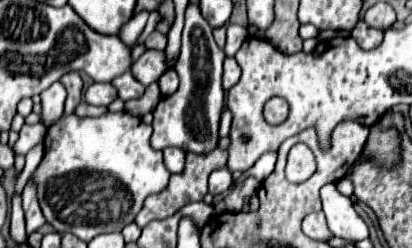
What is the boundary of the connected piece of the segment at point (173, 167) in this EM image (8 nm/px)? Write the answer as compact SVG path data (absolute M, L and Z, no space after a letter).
M168 147L164 149L164 163L166 163L166 169L170 173L180 173L184 169L184 163L186 163L186 151L178 149L178 147Z

